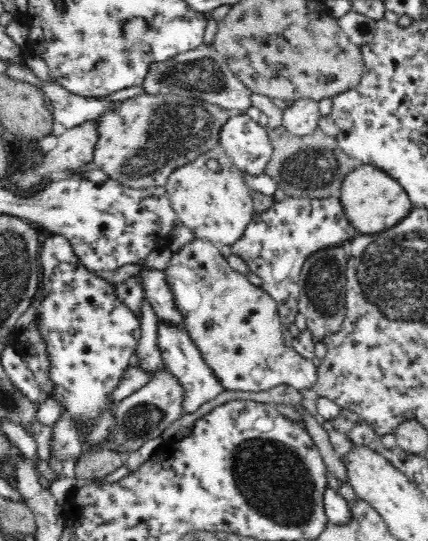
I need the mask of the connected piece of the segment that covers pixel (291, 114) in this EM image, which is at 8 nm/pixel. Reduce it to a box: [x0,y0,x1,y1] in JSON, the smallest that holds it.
[282,98,321,136]

